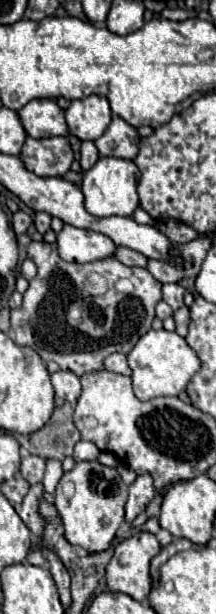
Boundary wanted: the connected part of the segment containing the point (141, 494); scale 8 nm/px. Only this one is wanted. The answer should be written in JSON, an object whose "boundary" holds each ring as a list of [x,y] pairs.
{"boundary":[[[142,474],[136,478],[136,482],[130,486],[130,494],[128,494],[128,502],[124,506],[126,510],[126,522],[132,522],[140,512],[144,512],[144,508],[148,506],[148,502],[156,496],[156,490],[152,486],[152,476]]]}

